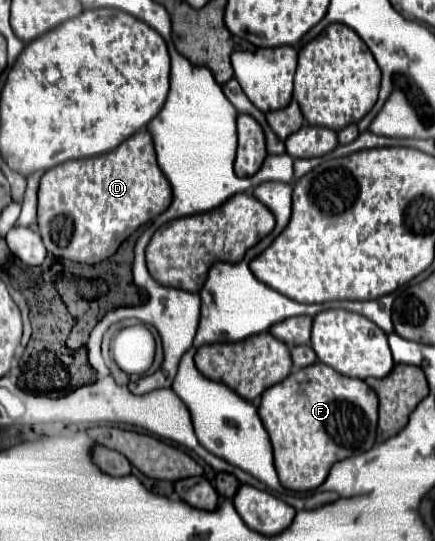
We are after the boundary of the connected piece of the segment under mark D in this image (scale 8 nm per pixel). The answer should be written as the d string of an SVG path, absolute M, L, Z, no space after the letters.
M142 129L140 133L132 135L128 141L118 145L116 151L90 159L72 159L60 163L58 167L48 169L40 181L38 191L38 229L46 249L52 255L76 263L94 265L98 263L94 261L98 259L98 249L100 249L100 261L114 255L124 239L128 239L140 225L164 213L170 203L172 203L172 187L156 163L152 135L146 129Z

